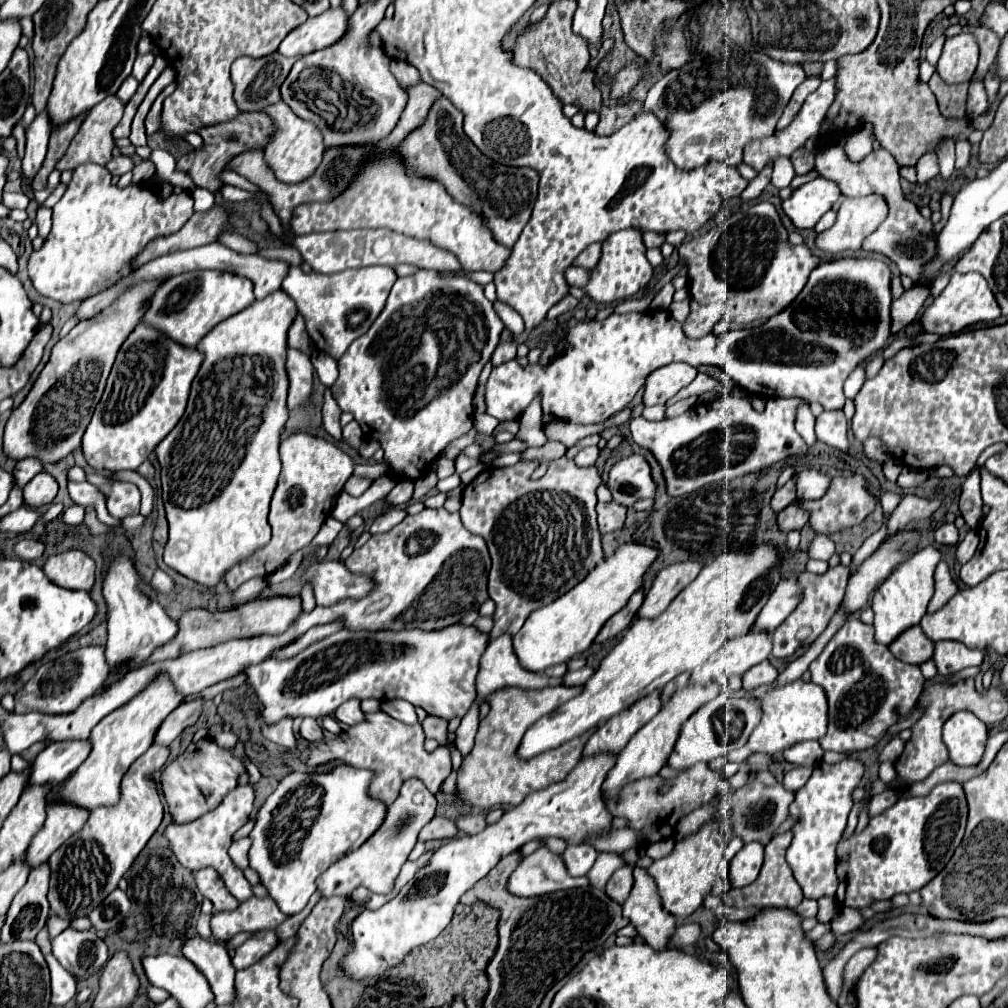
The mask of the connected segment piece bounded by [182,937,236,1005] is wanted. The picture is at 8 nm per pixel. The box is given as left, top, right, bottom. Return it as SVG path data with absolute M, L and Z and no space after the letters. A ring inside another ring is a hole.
M194 937L186 941L182 953L208 979L216 995L216 1005L230 1005L236 1001L236 987L234 987L236 969L232 967L232 959L226 947L214 941L206 941L202 937Z

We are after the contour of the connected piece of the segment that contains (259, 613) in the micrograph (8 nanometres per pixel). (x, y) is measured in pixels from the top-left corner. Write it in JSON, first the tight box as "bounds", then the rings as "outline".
{"bounds":[152,595,302,661],"outline":[[[274,595],[266,599],[256,599],[250,601],[242,607],[220,611],[220,613],[208,613],[204,609],[192,609],[180,619],[180,631],[168,647],[160,647],[156,655],[152,655],[152,661],[164,661],[164,659],[174,659],[176,655],[194,651],[194,649],[204,649],[204,647],[214,647],[220,643],[226,643],[230,639],[248,639],[248,637],[258,637],[258,635],[280,635],[284,633],[298,617],[302,615],[302,599],[300,595],[290,597],[290,595]]]}

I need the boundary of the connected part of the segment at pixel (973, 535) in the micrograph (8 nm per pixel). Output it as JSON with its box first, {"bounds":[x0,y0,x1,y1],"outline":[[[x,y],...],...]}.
{"bounds":[955,529,979,564],"outline":[[[971,529],[964,540],[957,546],[955,556],[956,560],[961,564],[967,563],[976,552],[979,544],[979,536],[976,530]]]}

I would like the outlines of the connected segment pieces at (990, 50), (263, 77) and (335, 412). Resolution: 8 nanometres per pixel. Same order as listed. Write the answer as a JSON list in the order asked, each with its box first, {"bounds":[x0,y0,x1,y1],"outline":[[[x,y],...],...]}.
[{"bounds":[972,27,1000,81],"outline":[[[974,27],[972,33],[974,33],[974,37],[978,39],[979,45],[978,69],[976,69],[973,78],[984,81],[990,65],[994,63],[996,51],[998,51],[998,47],[1000,47],[1000,39],[998,39],[996,33],[992,33],[992,31],[988,31],[988,29],[983,27]]]},{"bounds":[232,51,296,113],"outline":[[[278,51],[266,57],[240,57],[232,63],[232,83],[234,83],[234,101],[240,113],[262,111],[264,107],[280,101],[280,83],[286,79],[288,71],[292,69],[296,57],[284,57]]]},{"bounds":[322,387,342,439],"outline":[[[326,387],[324,391],[324,407],[322,407],[322,417],[324,417],[324,429],[334,437],[340,439],[342,437],[342,429],[340,429],[340,407],[334,401],[330,389]]]}]

